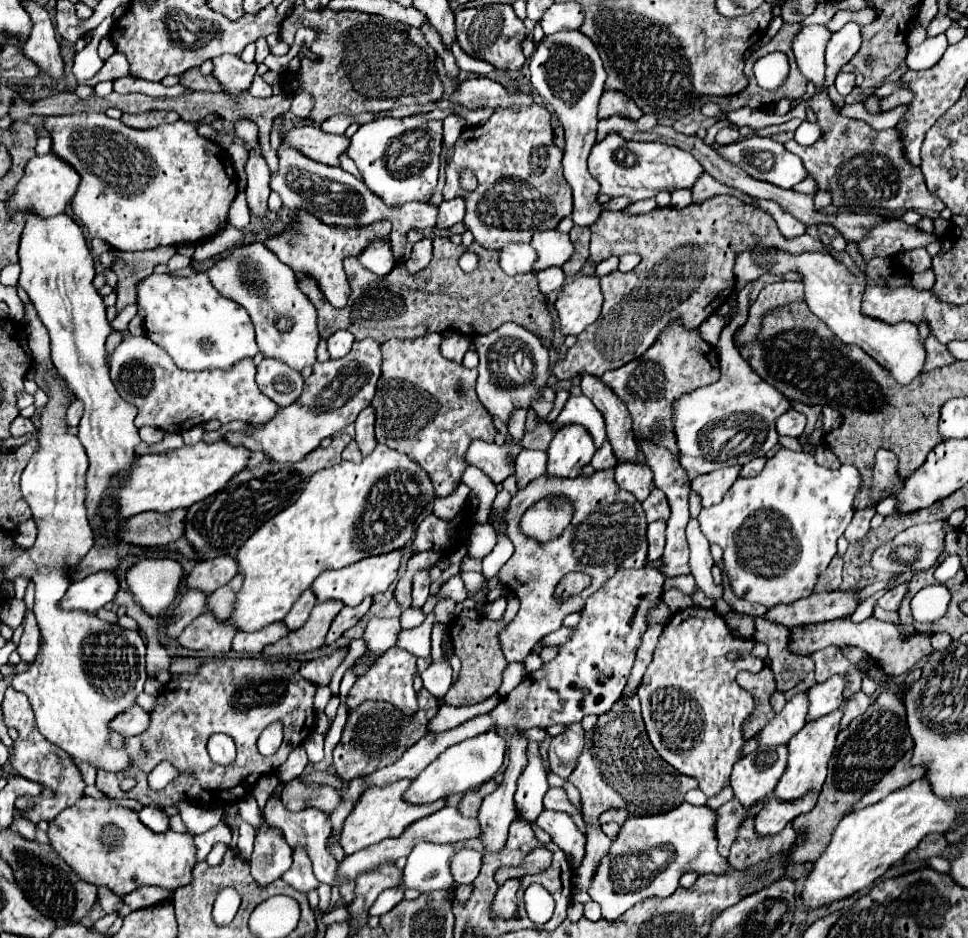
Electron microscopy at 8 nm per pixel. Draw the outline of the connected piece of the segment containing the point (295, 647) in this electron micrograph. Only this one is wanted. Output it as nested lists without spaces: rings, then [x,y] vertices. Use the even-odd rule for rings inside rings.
[[[316,605],[308,617],[308,621],[288,633],[288,637],[280,639],[278,643],[270,645],[264,649],[264,657],[286,657],[286,655],[298,655],[298,653],[308,653],[324,645],[324,637],[330,629],[330,623],[338,615],[338,611],[344,605]],[[288,649],[288,653],[286,653]]]

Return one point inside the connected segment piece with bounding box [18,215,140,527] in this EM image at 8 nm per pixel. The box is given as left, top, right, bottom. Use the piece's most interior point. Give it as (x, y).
(57, 269)

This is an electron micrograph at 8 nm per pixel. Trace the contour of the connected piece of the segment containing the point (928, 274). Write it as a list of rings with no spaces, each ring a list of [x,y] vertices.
[[[928,269],[924,271],[924,274],[915,273],[915,281],[910,282],[917,289],[931,289],[935,283],[935,275],[933,269]]]

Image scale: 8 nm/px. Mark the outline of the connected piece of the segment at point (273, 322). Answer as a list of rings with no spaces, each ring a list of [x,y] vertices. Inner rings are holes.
[[[256,241],[232,249],[224,259],[208,269],[208,277],[220,295],[236,301],[248,311],[256,329],[256,343],[266,357],[280,359],[296,371],[302,371],[306,365],[316,363],[316,345],[320,341],[316,327],[316,309],[300,291],[292,269],[288,269],[288,265],[284,265],[264,243]],[[246,263],[256,269],[260,283],[244,283],[242,265]]]

